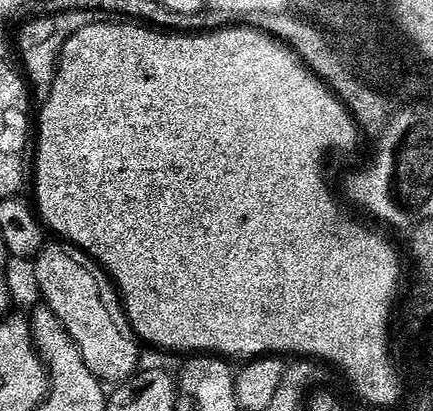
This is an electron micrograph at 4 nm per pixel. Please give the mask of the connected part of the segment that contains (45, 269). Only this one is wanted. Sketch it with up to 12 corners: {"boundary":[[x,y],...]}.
{"boundary":[[74,243],[33,259],[39,299],[100,381],[140,366],[115,284]]}

